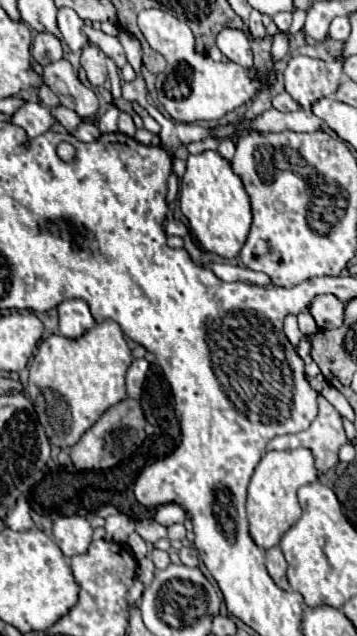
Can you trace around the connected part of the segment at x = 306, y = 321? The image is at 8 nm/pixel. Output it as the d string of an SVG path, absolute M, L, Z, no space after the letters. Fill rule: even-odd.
M301 312L299 316L297 316L297 320L299 320L299 328L301 328L301 332L307 336L307 334L313 334L313 330L317 330L317 324L313 322L313 316L309 314L309 312Z

